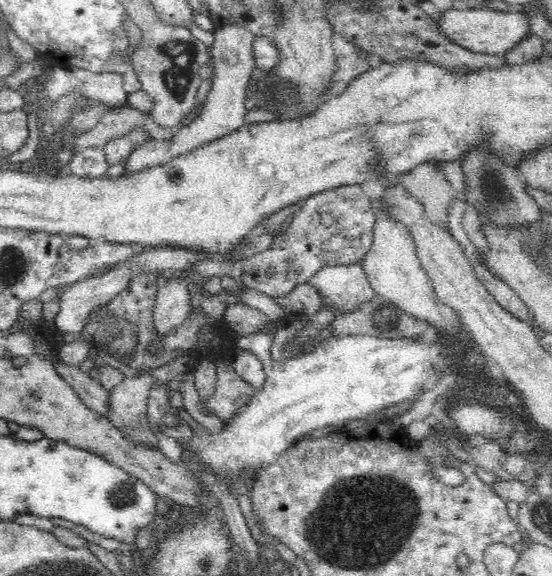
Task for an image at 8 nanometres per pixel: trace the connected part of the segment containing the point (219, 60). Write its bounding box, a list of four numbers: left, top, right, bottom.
[124,24,256,175]

